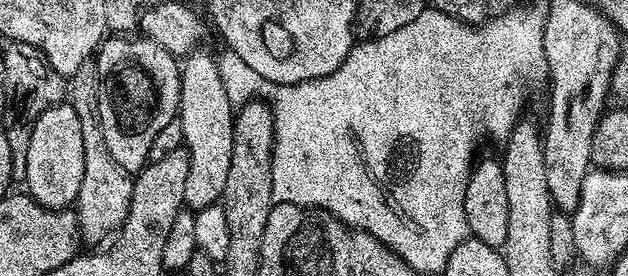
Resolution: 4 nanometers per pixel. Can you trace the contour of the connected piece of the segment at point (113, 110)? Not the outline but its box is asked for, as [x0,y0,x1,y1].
[93,35,180,174]

